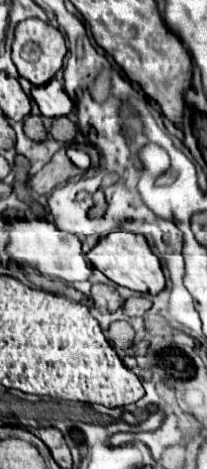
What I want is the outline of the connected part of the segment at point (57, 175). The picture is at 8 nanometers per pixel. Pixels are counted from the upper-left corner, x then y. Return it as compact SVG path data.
M63 147L63 149L59 149L59 151L53 155L53 159L51 159L41 171L29 175L27 185L29 185L29 189L31 189L35 195L45 195L45 193L49 193L55 185L65 183L65 181L67 181L69 177L73 177L73 175L83 175L83 169L77 169L77 167L73 165L73 161L67 157L65 147Z

